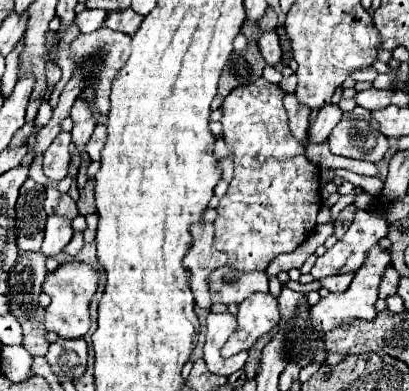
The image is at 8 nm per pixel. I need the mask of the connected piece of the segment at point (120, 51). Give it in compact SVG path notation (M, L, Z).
M99 28L95 32L89 34L79 34L71 44L71 58L75 62L75 70L81 66L89 66L91 68L91 76L89 76L89 86L95 88L95 98L93 98L93 106L101 116L107 116L109 112L109 94L111 94L111 80L115 78L115 74L121 70L123 62L129 58L129 48L131 48L131 36L109 30L109 28Z

